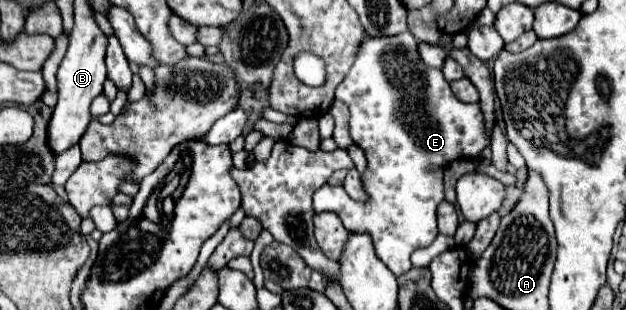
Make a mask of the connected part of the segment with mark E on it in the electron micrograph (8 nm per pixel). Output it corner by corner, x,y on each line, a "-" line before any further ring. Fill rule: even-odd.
411,32
397,36
367,36
355,54
355,62
347,78
337,86
339,100
345,100
351,110
351,136
357,146
363,148
367,158
367,168
363,172
361,184
367,194
365,202
353,200
341,186
323,184
313,194
313,208
321,212
337,212
349,232
367,232
373,240
375,254
379,260
397,277
411,267
413,250
429,246
437,236
437,204
443,200
443,166
461,160
477,158
491,142
485,130
483,114
479,104
465,104
457,100
451,92
449,82
443,72
425,66
419,56
419,42

